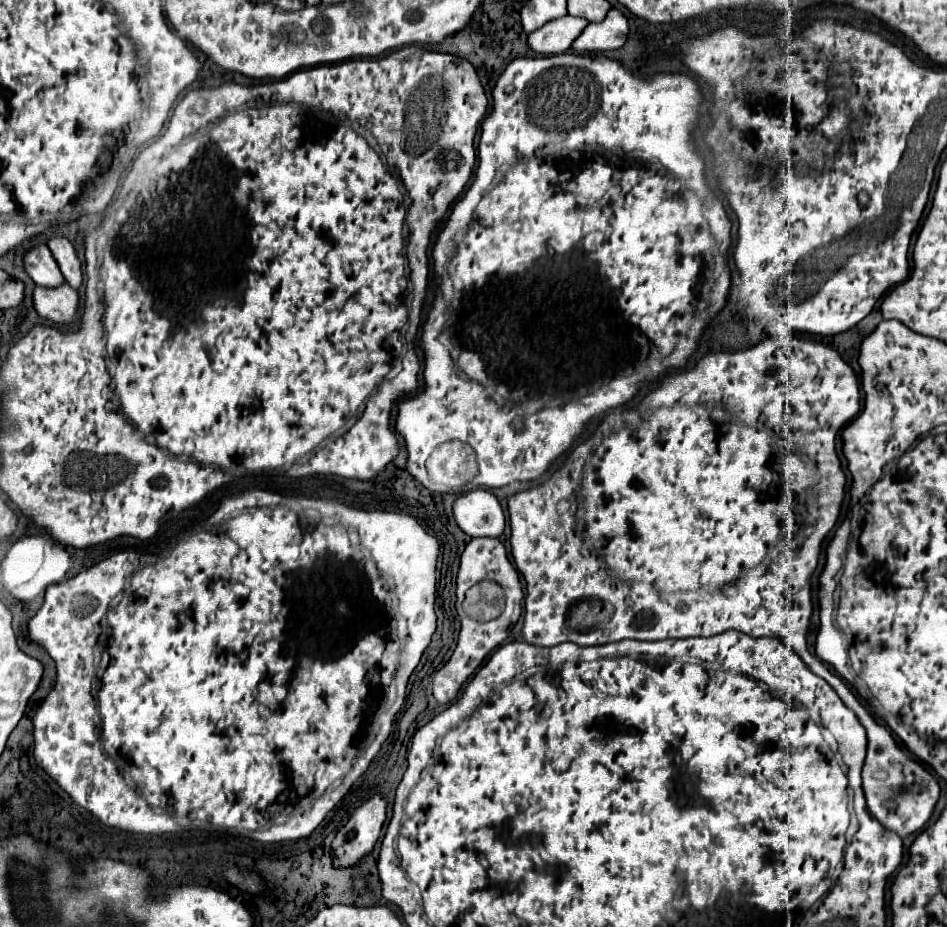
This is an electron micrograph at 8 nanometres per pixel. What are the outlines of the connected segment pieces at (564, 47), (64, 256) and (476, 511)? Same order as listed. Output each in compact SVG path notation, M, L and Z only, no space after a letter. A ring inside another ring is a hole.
M563 16L551 20L543 28L529 34L529 46L539 54L561 54L571 50L571 44L585 30L589 22L575 16Z
M55 236L49 240L49 250L53 252L53 258L57 260L67 284L71 284L71 288L79 290L81 282L83 282L83 272L81 272L81 262L75 254L73 244L63 236Z
M473 490L455 500L453 506L459 528L469 536L499 538L505 530L505 514L489 490Z

